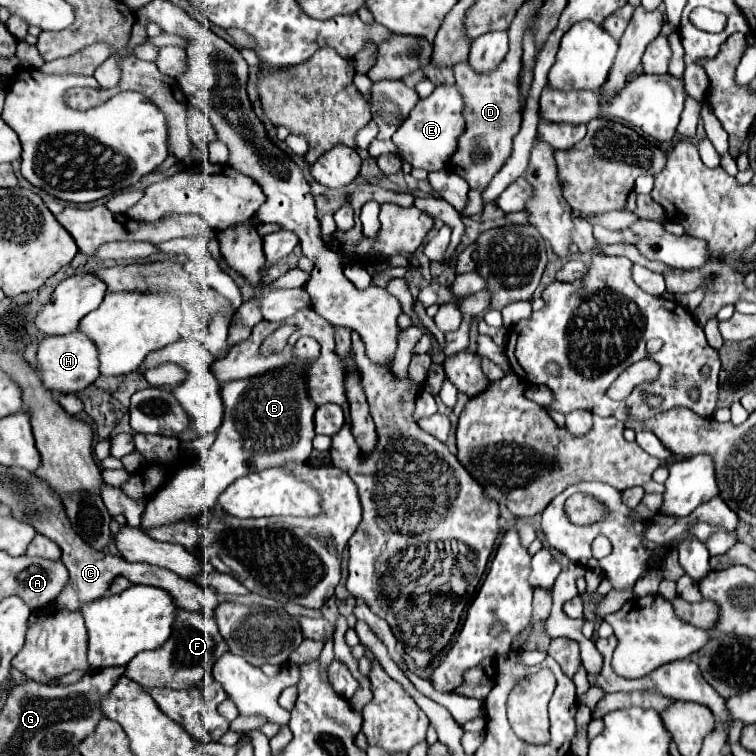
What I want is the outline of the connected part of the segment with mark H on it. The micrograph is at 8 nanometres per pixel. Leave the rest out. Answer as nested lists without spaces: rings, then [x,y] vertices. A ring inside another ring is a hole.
[[[74,330],[64,336],[46,336],[38,346],[38,372],[42,384],[58,392],[78,392],[84,386],[90,386],[98,376],[98,346],[80,330]]]

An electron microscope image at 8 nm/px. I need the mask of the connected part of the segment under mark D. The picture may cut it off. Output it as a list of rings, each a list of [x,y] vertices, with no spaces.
[[[524,10],[524,14],[512,20],[508,28],[510,50],[494,70],[476,72],[470,62],[458,62],[454,66],[454,76],[466,102],[466,130],[458,140],[458,150],[454,152],[450,162],[454,164],[454,172],[470,184],[470,192],[478,192],[478,188],[484,188],[512,154],[512,140],[522,124],[522,102],[518,96],[520,38],[524,32],[524,18],[528,18],[530,12],[532,10]]]

